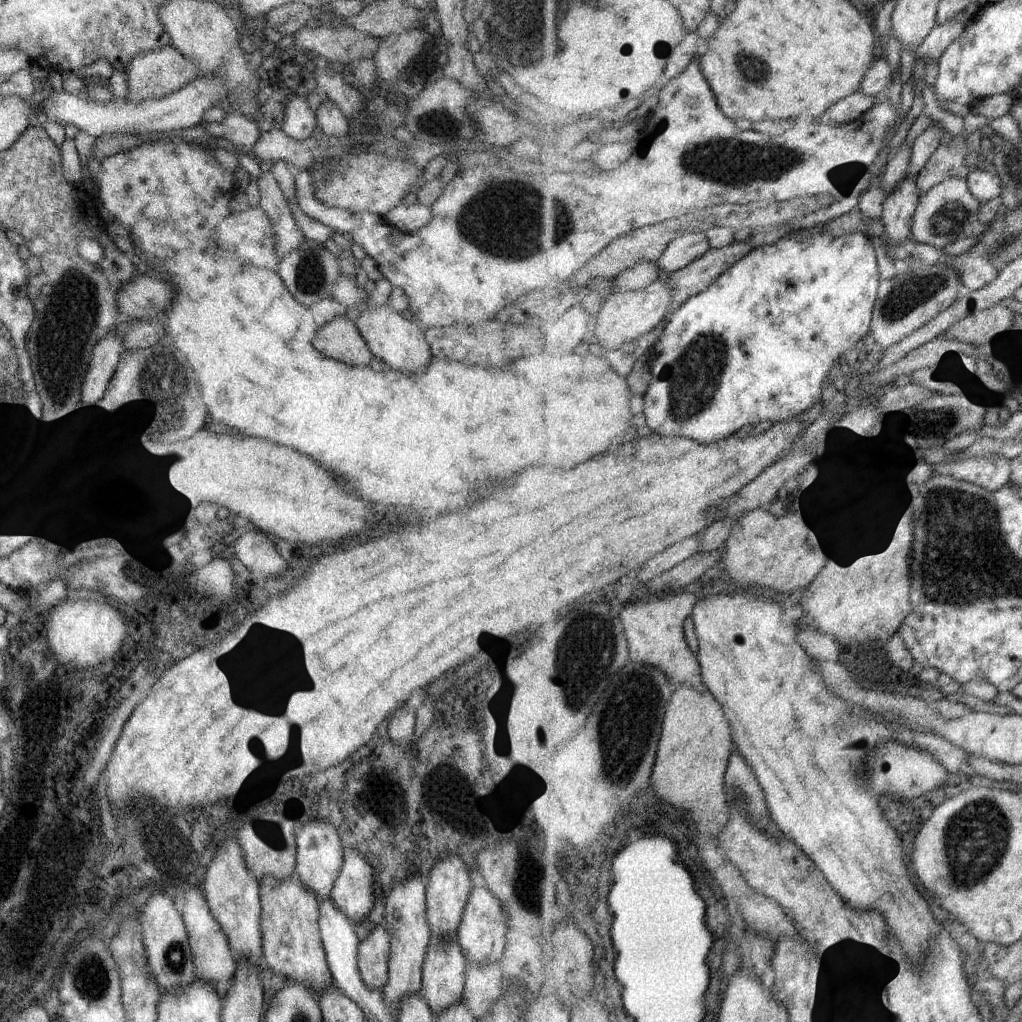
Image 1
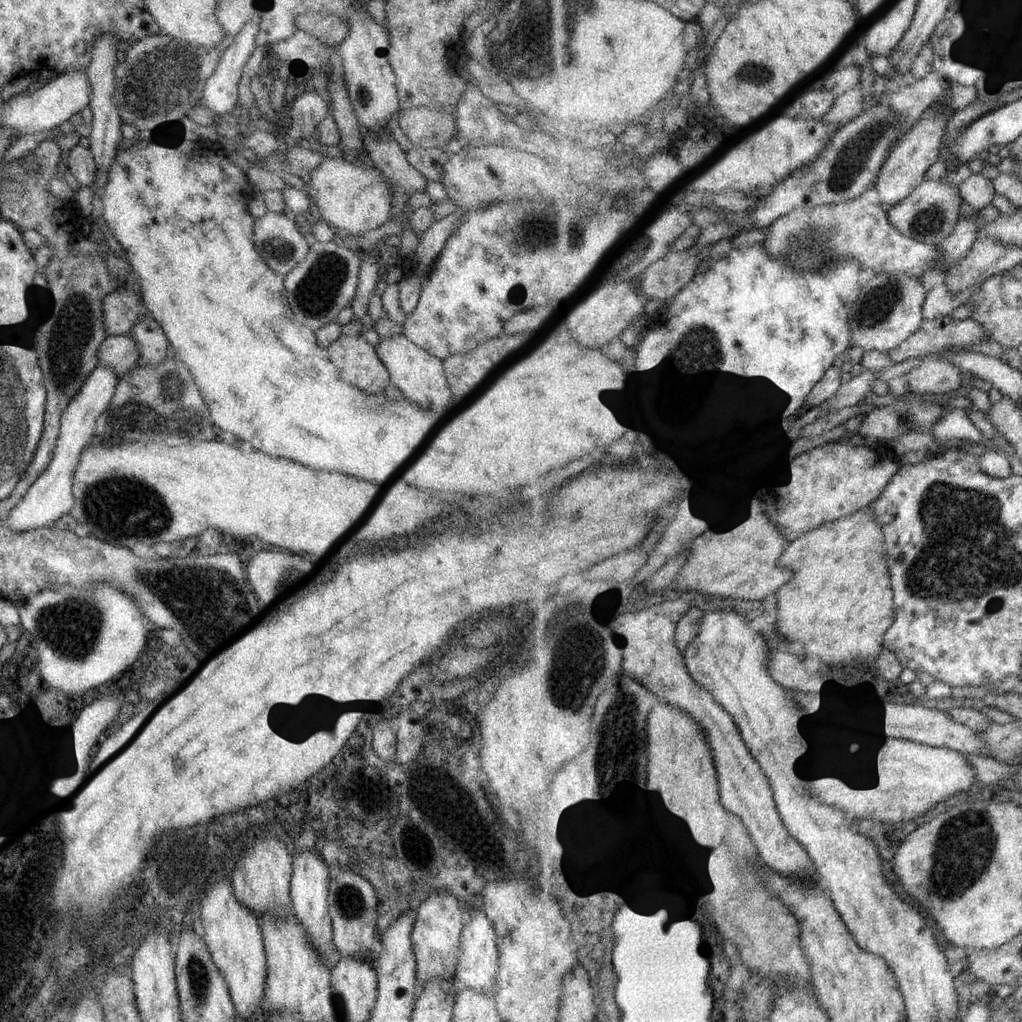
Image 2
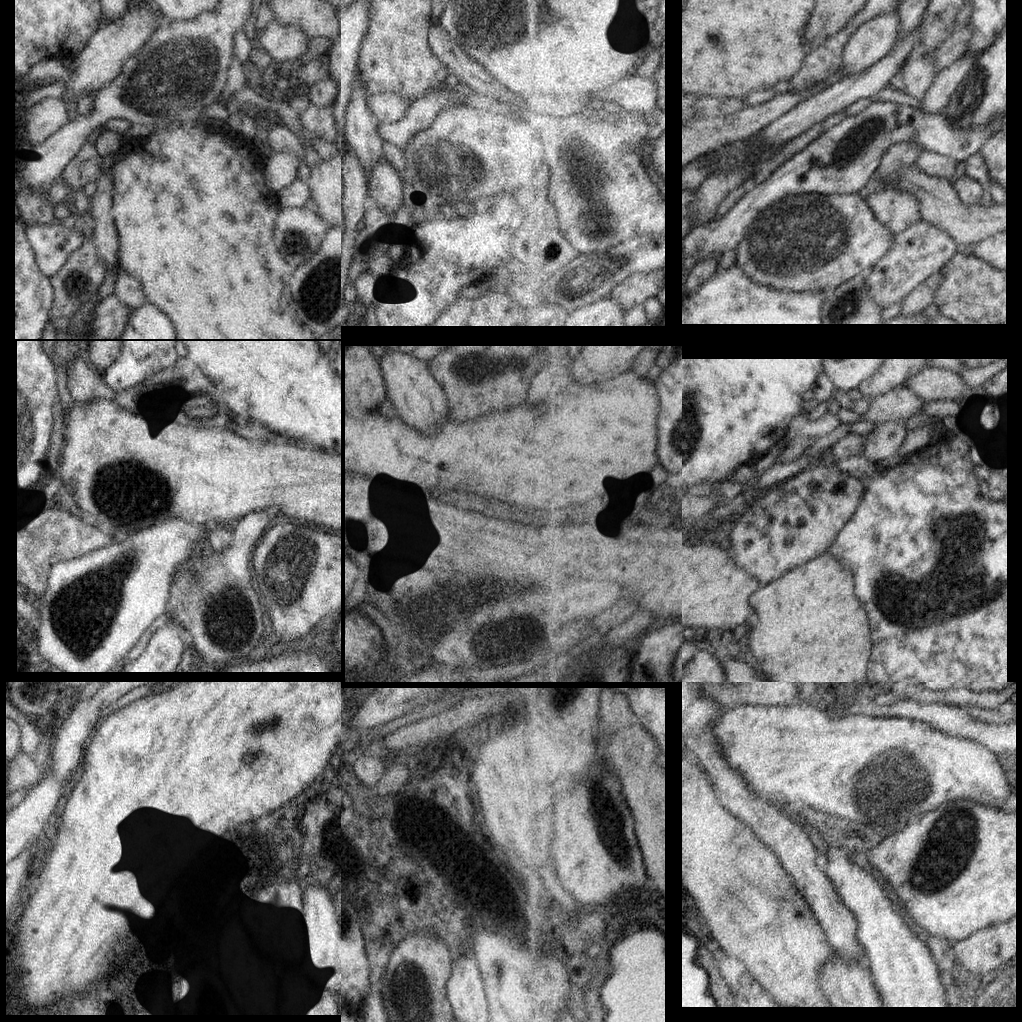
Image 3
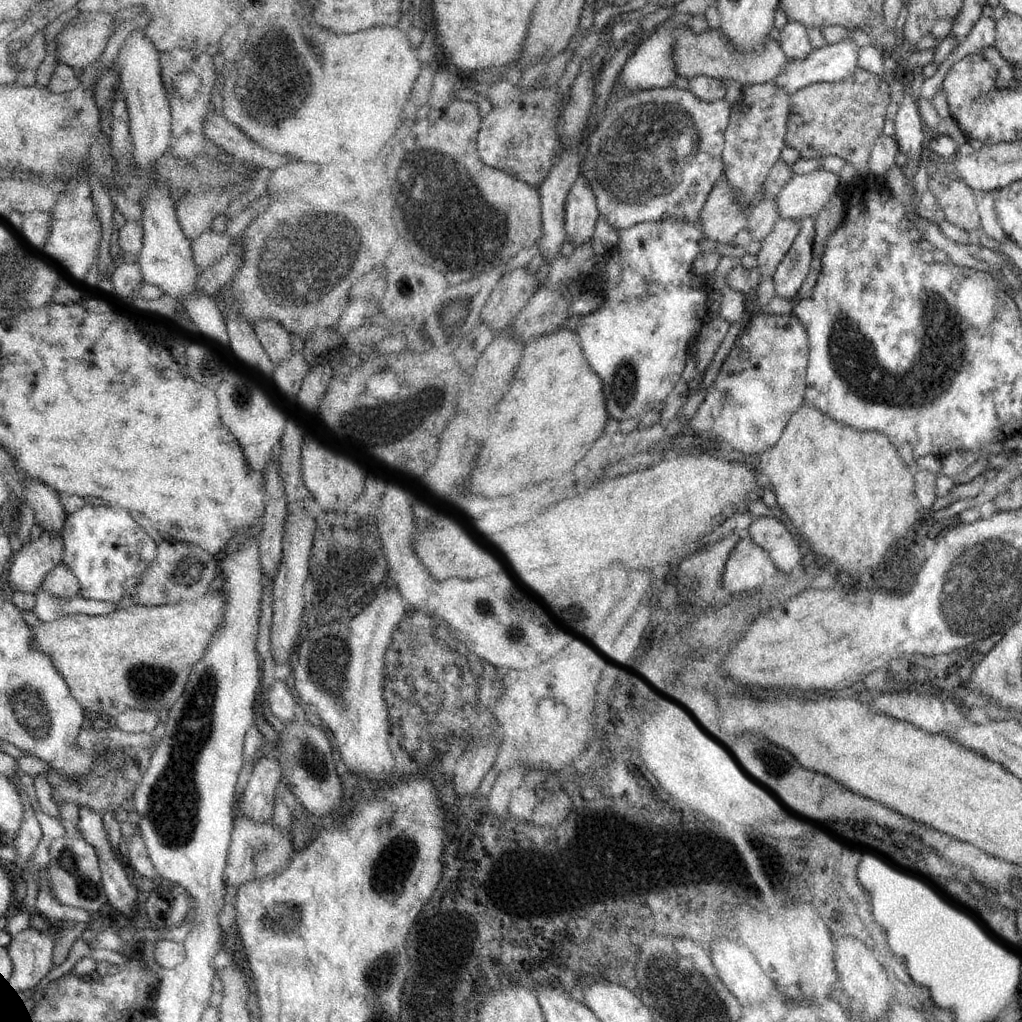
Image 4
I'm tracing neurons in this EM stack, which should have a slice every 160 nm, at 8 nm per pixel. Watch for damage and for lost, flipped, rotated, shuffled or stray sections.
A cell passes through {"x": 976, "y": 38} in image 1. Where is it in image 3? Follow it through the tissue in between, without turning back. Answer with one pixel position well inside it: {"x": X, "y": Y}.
{"x": 991, "y": 10}

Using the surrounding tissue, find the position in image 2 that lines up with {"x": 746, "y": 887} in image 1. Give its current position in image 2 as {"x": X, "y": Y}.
{"x": 744, "y": 885}

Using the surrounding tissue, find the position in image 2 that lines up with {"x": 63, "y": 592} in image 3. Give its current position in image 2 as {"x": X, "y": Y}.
{"x": 51, "y": 606}

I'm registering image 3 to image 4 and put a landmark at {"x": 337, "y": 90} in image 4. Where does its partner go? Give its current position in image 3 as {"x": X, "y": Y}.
{"x": 543, "y": 39}

